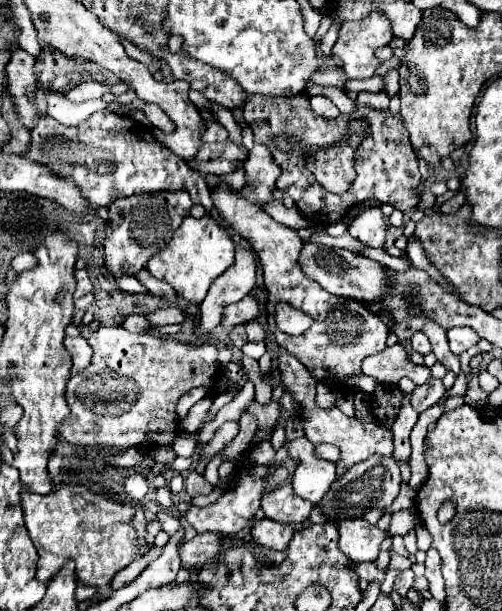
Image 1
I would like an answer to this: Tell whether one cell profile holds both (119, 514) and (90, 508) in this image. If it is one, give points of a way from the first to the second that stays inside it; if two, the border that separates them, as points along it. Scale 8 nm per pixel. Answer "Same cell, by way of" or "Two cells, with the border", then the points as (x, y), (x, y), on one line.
Same cell, by way of (103, 515)

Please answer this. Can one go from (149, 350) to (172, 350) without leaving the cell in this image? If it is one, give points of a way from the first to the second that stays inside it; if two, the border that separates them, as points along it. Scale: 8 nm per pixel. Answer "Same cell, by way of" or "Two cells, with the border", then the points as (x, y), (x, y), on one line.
Same cell, by way of (161, 352)

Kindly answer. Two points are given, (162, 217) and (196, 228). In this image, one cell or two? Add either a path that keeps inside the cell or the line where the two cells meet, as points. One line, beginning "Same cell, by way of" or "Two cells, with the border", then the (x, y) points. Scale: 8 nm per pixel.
Two cells, with the border (146, 268), (149, 259), (159, 251), (167, 248), (173, 233), (181, 226), (183, 219), (190, 216)

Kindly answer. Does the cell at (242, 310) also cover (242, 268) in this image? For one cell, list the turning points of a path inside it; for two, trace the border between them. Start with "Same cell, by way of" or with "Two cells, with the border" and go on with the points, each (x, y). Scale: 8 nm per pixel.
Two cells, with the border (220, 325), (225, 307), (228, 307), (233, 303), (237, 303), (237, 301), (241, 301), (243, 297), (250, 295)

